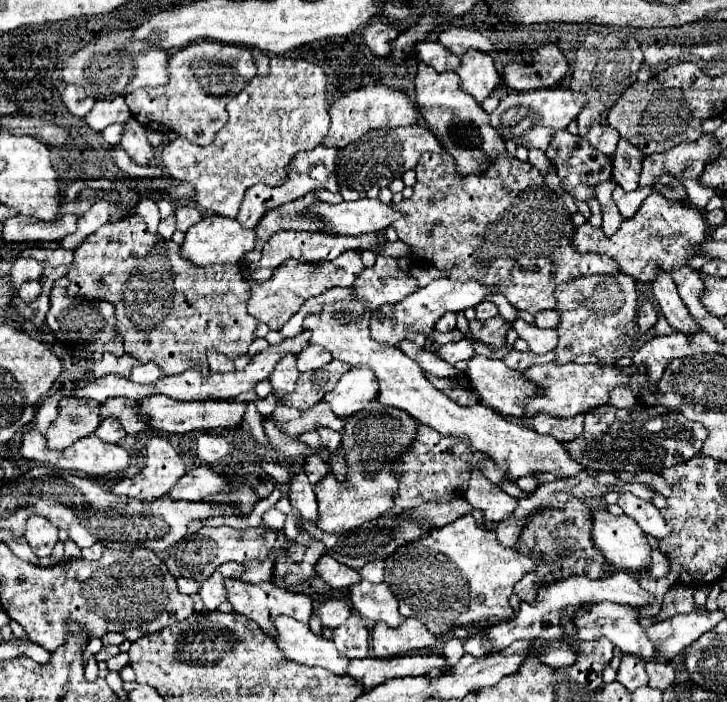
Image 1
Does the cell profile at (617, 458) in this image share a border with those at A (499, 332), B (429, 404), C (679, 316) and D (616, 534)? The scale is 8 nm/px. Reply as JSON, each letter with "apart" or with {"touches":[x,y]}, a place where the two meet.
{"A":"apart","B":{"touches":[573,457]},"C":"apart","D":"apart"}

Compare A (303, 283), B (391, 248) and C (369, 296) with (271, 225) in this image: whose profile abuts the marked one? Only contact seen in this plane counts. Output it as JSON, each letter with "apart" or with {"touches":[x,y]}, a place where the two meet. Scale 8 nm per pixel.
{"A":"apart","B":{"touches":[276,233]},"C":"apart"}

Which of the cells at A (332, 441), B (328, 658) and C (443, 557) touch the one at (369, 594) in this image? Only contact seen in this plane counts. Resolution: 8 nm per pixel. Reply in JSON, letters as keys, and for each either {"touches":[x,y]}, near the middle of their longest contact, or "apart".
{"A":"apart","B":"apart","C":{"touches":[396,598]}}

